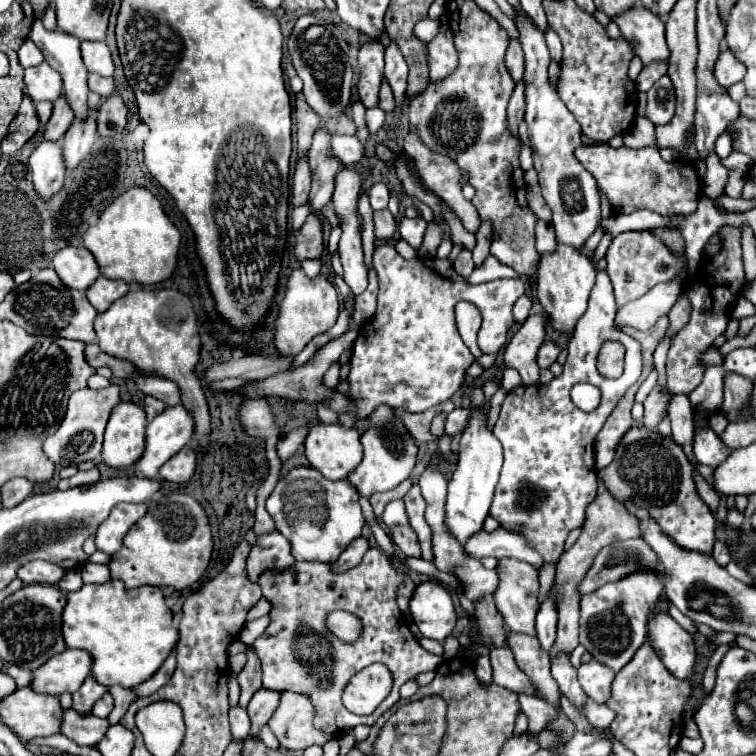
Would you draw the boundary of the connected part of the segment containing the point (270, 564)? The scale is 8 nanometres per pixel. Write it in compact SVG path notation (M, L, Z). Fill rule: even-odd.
M280 532L258 536L256 546L246 558L246 576L250 582L258 584L258 578L264 572L282 572L294 566L294 562L296 560L290 552L290 542Z

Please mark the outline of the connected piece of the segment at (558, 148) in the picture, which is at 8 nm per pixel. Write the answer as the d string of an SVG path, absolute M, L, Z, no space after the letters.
M518 14L518 30L520 44L526 54L526 114L524 120L528 124L528 136L534 150L534 168L538 170L538 180L542 188L542 196L546 204L552 208L552 226L556 230L556 238L560 244L572 246L576 250L584 248L584 242L594 234L600 224L600 194L594 176L584 170L584 166L576 160L574 150L582 146L582 130L564 102L558 98L558 92L548 84L548 64L550 54L544 42L544 34L532 26L530 18Z

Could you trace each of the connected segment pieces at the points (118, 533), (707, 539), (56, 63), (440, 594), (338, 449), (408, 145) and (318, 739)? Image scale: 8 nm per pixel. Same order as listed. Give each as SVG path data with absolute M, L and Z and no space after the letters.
M118 504L110 512L110 518L102 522L102 526L96 532L96 548L106 554L114 554L122 546L124 534L130 530L130 526L140 520L146 514L146 504Z
M632 426L618 442L614 460L606 468L598 470L598 478L610 490L610 494L614 494L614 498L634 502L636 506L644 508L676 546L708 556L712 554L714 546L716 518L708 504L698 496L694 472L694 464L684 454L682 446L672 438L646 426Z
M36 20L30 30L30 40L42 50L46 62L60 72L64 80L64 96L68 98L72 110L78 118L88 114L88 84L86 66L80 56L80 40L62 30L46 30L42 20Z
M432 580L422 582L414 588L410 612L422 636L432 640L442 642L446 636L450 636L456 624L456 610L450 592Z
M318 424L308 432L306 458L328 480L344 480L362 460L360 432L338 424Z
M408 132L408 134L406 134L406 138L404 138L404 152L408 152L408 154L414 158L416 170L418 170L422 182L424 182L434 194L438 194L438 196L456 212L456 216L462 220L462 224L464 224L464 228L466 228L468 232L476 234L476 230L478 230L478 226L480 226L480 216L478 216L476 208L472 206L472 202L468 202L468 200L462 196L462 186L458 186L458 174L460 174L458 164L456 164L450 156L430 150L430 148L420 140L420 136L418 136L416 132Z
M282 692L280 704L274 710L270 730L284 750L306 750L312 744L326 744L326 736L312 728L312 706L310 700L296 692Z

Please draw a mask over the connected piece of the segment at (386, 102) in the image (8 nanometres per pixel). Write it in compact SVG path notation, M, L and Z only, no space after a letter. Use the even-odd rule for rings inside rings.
M382 78L380 92L378 92L378 100L380 100L380 104L384 106L386 114L390 116L390 114L392 114L392 108L394 108L394 96L392 96L392 90L390 90L390 84L388 84L386 78Z

